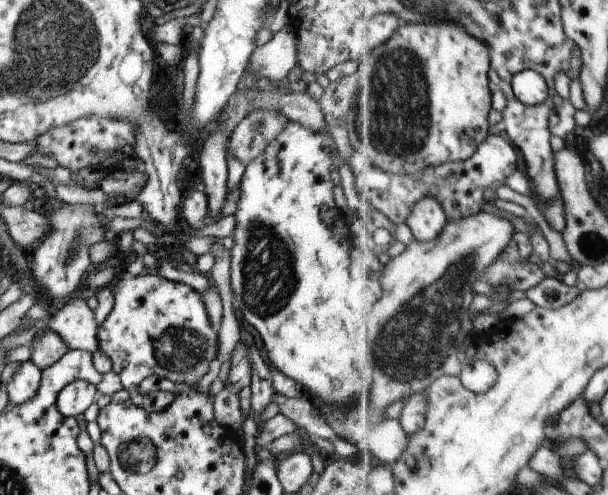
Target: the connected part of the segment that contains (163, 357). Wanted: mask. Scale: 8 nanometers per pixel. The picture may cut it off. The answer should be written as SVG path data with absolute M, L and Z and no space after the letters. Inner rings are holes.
M142 272L135 276L125 274L124 277L117 277L112 287L112 295L112 309L104 321L97 325L97 349L110 360L111 370L118 375L122 389L128 391L128 400L132 405L146 411L160 411L162 405L156 405L152 403L152 399L146 399L144 393L140 393L138 384L145 377L155 375L172 383L197 385L197 381L208 371L208 363L216 357L218 345L216 331L208 321L207 309L200 295L188 285L170 281L155 273Z

